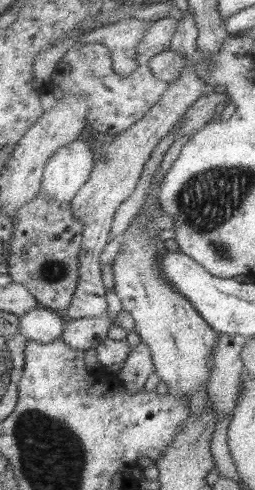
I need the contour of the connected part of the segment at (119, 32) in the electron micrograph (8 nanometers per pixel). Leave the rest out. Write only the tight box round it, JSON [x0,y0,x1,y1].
[79,16,154,77]

